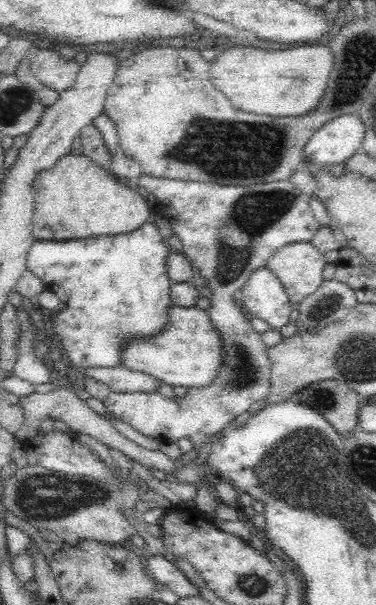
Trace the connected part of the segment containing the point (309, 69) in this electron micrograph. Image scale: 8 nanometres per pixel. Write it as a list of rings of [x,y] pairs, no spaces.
[[[326,43],[290,46],[274,52],[260,48],[230,48],[212,62],[210,78],[236,110],[292,116],[304,114],[316,106],[334,64],[333,53]]]

